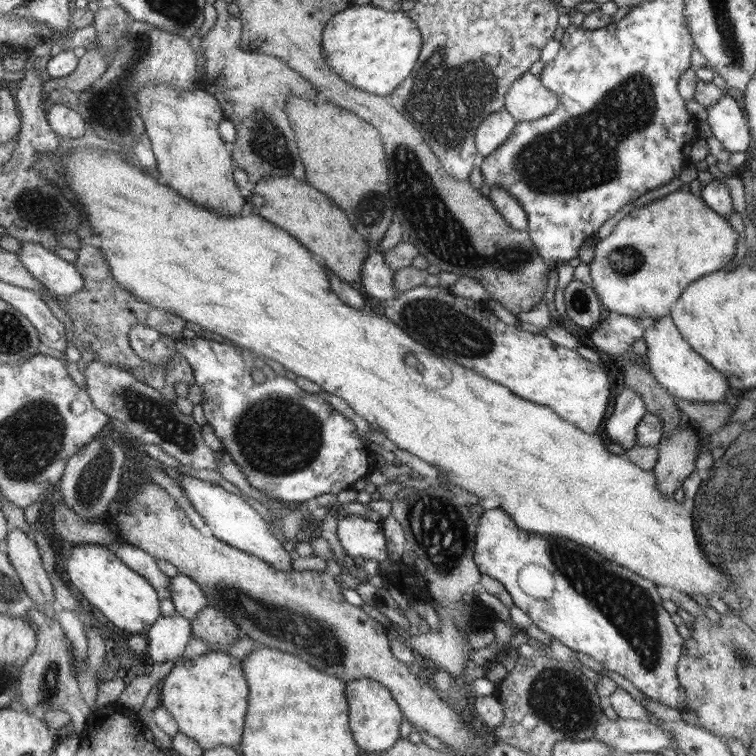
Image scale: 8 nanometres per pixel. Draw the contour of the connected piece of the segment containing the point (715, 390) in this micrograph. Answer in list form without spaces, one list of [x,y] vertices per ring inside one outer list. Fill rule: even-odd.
[[[670,315],[648,322],[643,334],[646,341],[650,373],[668,391],[682,400],[701,402],[722,402],[730,390],[728,378],[714,369],[714,366],[695,350],[681,335]]]

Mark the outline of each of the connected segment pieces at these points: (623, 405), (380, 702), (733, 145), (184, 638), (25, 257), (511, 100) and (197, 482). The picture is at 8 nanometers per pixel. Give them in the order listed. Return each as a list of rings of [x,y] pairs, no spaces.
[[[628,387],[614,397],[614,408],[607,417],[604,437],[619,444],[626,452],[637,445],[636,427],[647,413],[644,401]]]
[[[369,678],[350,680],[346,683],[346,688],[349,695],[349,724],[358,746],[368,755],[389,751],[400,738],[400,724],[404,718],[396,698],[385,685]]]
[[[725,94],[715,105],[707,108],[707,122],[714,138],[717,138],[731,153],[744,152],[753,141],[749,120],[736,99]]]
[[[175,614],[161,616],[146,634],[148,658],[152,662],[172,662],[180,658],[191,637],[190,620]]]
[[[21,242],[18,261],[40,281],[48,291],[60,296],[70,296],[84,290],[84,277],[74,264],[56,256],[54,252],[34,242]]]
[[[525,72],[505,96],[505,108],[516,120],[532,121],[549,115],[560,106],[560,99],[548,90],[539,75]]]
[[[184,475],[182,480],[177,480],[184,491],[185,497],[213,530],[213,535],[242,552],[250,553],[252,556],[261,557],[276,569],[290,571],[293,568],[292,558],[283,547],[284,543],[269,529],[268,522],[240,497],[228,492],[216,483]]]

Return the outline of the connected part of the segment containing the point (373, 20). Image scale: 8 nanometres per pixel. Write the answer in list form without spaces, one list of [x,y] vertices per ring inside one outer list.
[[[369,4],[354,5],[334,15],[324,28],[322,45],[329,67],[342,80],[364,92],[388,97],[413,72],[423,39],[420,27],[407,12],[390,12]]]

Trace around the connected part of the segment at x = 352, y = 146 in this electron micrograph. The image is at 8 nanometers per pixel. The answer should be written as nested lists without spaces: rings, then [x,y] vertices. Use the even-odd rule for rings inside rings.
[[[294,96],[286,103],[285,111],[291,127],[298,132],[297,147],[306,162],[305,181],[344,209],[357,232],[369,242],[370,250],[376,250],[394,219],[384,137],[357,113],[329,101],[320,103]]]

